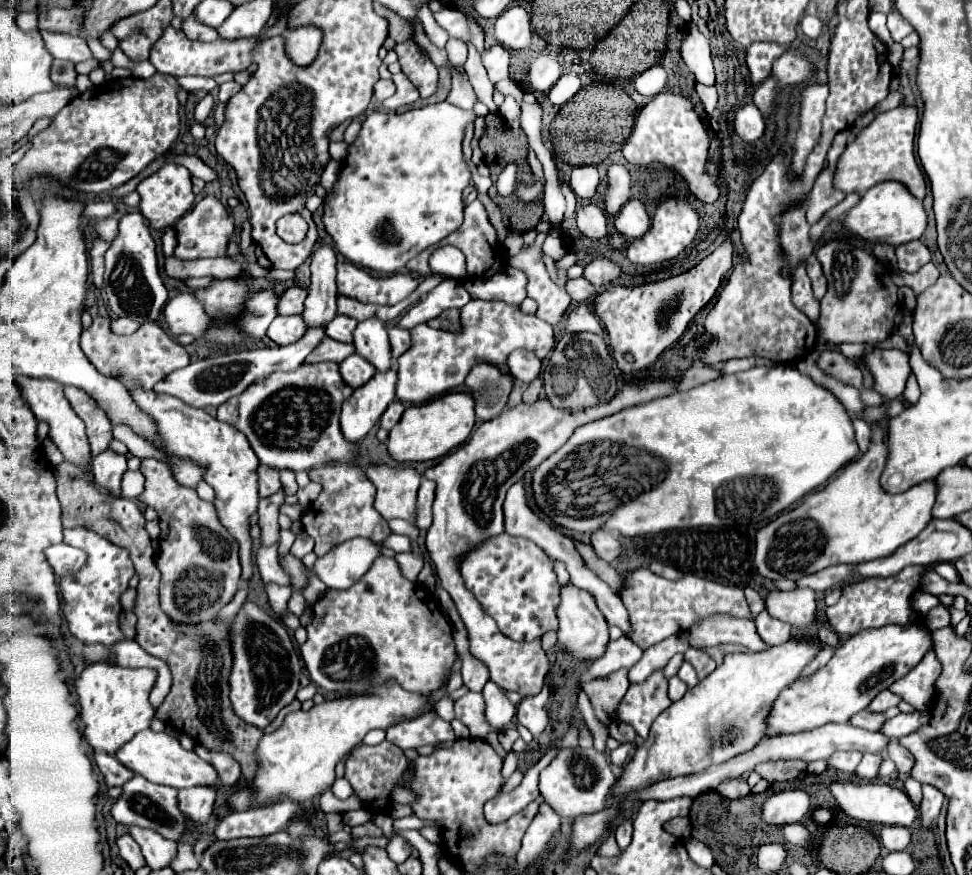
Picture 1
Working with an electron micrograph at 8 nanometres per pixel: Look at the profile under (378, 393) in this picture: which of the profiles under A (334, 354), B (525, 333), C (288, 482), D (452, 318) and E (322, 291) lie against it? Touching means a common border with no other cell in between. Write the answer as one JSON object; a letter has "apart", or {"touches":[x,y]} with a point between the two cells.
{"A":"apart","B":{"touches":[396,381]},"C":"apart","D":"apart","E":"apart"}

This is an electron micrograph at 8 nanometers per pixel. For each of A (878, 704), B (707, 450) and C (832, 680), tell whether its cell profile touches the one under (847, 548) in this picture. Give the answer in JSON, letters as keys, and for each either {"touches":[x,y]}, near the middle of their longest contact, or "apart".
{"A":"apart","B":{"touches":[786,509]},"C":"apart"}

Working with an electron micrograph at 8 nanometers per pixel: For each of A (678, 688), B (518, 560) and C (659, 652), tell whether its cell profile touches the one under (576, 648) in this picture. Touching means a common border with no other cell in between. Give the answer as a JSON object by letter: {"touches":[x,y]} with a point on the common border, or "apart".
{"A":"apart","B":{"touches":[556,609]},"C":"apart"}

